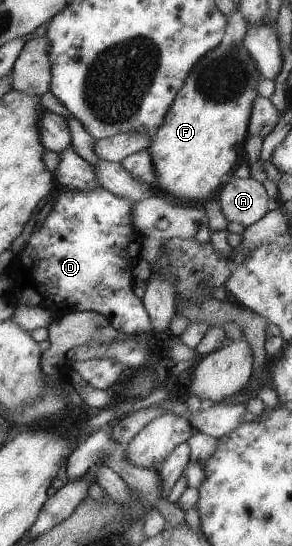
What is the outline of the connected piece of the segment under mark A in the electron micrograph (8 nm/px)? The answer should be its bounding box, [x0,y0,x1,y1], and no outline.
[216,177,268,227]

